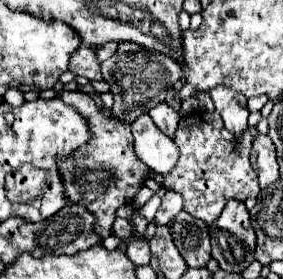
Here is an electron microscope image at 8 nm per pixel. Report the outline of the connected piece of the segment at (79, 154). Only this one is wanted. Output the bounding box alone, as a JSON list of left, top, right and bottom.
[57,90,147,240]

